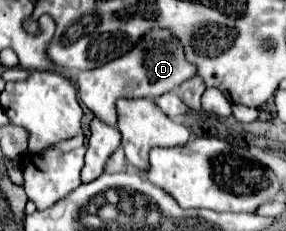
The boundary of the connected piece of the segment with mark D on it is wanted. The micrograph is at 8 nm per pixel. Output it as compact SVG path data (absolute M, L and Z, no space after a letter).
M150 29L150 33L146 37L142 37L142 41L138 41L134 45L134 49L130 49L126 55L102 65L102 67L82 71L76 77L76 83L78 83L82 103L104 123L116 125L116 99L118 97L156 99L162 93L178 89L184 81L188 81L192 77L196 77L196 69L194 69L194 65L190 65L190 61L186 61L182 43L172 35L172 31L170 29Z

